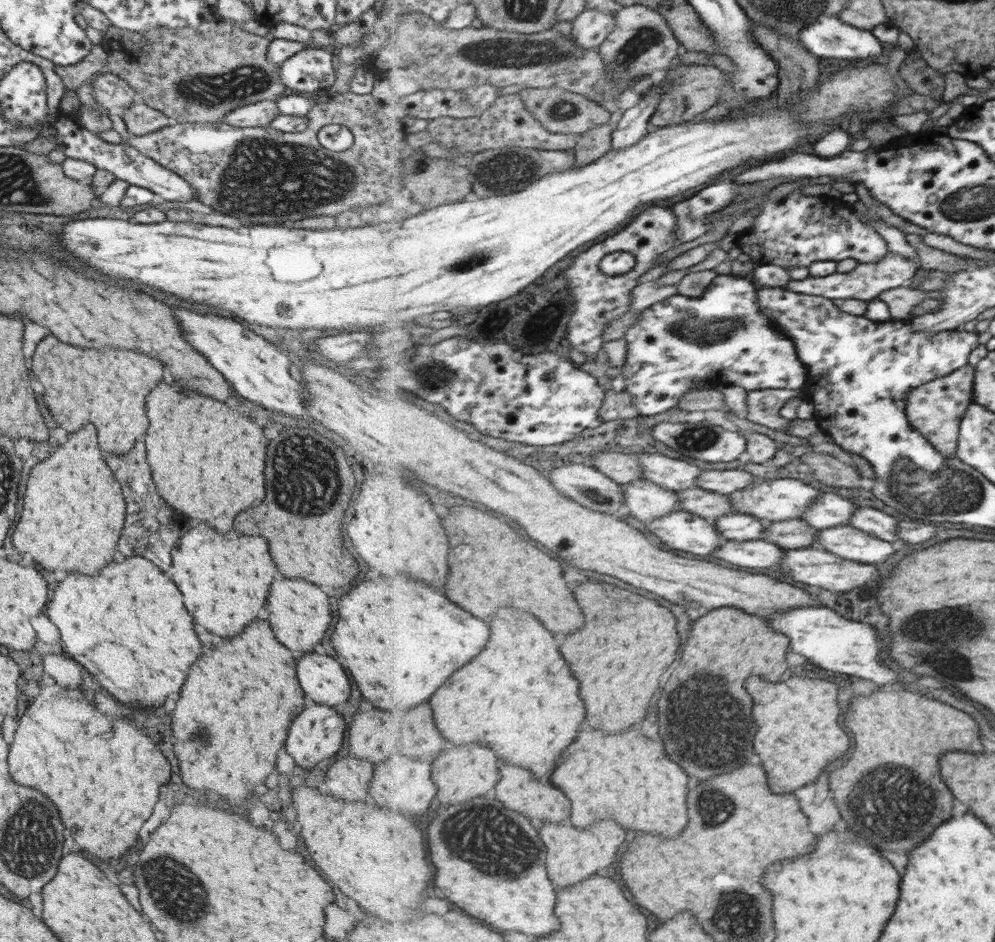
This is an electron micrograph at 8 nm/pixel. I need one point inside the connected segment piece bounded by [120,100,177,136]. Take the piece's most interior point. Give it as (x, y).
(139, 119)

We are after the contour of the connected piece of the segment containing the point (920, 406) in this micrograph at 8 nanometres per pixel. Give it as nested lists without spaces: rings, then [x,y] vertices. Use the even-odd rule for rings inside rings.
[[[970,365],[914,388],[908,398],[908,419],[946,457],[958,454],[960,426],[967,409],[974,403],[976,370]]]

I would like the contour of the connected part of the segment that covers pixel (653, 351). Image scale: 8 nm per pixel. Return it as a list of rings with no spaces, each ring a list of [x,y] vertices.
[[[718,275],[700,297],[683,296],[677,293],[661,302],[656,302],[653,306],[646,308],[640,313],[636,318],[634,325],[631,325],[624,334],[624,339],[627,340],[628,353],[626,363],[622,367],[621,373],[625,378],[625,391],[632,394],[634,405],[639,409],[641,417],[653,416],[653,414],[675,408],[675,406],[679,404],[679,397],[682,394],[691,391],[690,386],[692,380],[702,379],[705,384],[717,389],[720,389],[723,386],[739,386],[745,388],[749,392],[767,389],[798,390],[801,389],[803,385],[807,384],[809,379],[809,368],[804,365],[804,362],[801,362],[796,343],[793,342],[783,330],[780,330],[780,327],[776,326],[775,322],[772,322],[772,318],[768,318],[768,314],[764,314],[764,307],[760,306],[758,287],[755,286],[749,278],[746,278],[745,275]]]

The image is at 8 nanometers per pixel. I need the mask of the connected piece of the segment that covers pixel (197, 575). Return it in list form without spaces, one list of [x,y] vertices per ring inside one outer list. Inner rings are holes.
[[[195,526],[187,530],[177,548],[171,550],[169,578],[175,582],[183,596],[183,604],[189,610],[195,624],[207,632],[227,638],[239,634],[249,624],[267,598],[269,584],[275,574],[275,566],[267,554],[267,542],[259,536],[235,536],[223,538],[209,526]]]

